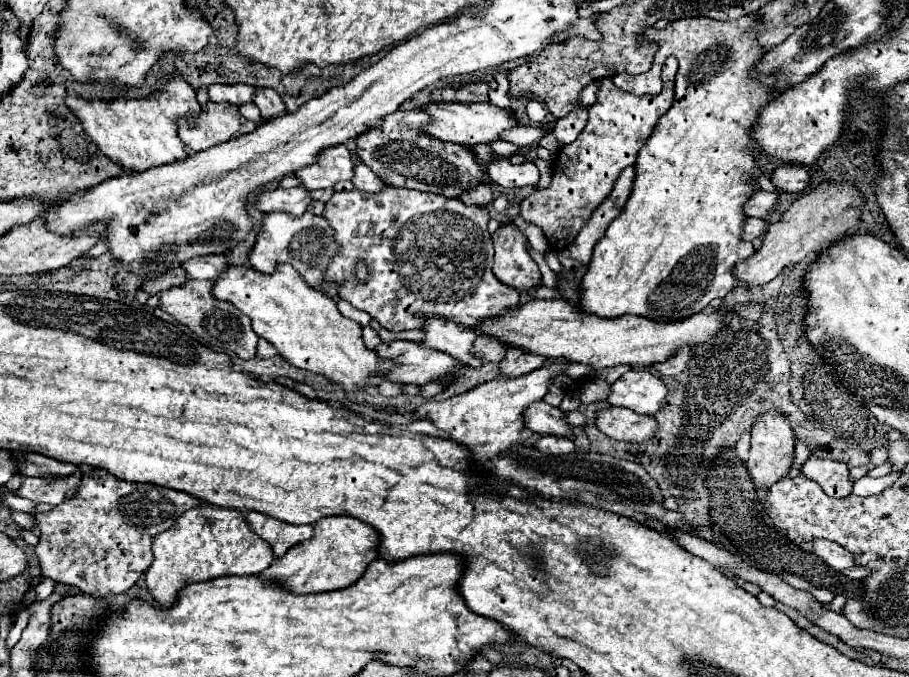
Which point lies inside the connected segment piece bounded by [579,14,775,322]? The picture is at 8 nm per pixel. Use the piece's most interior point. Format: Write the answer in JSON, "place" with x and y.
{"place":[671,251]}

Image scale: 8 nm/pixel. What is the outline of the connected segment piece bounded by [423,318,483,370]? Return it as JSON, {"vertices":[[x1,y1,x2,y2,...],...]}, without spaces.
{"vertices":[[431,318,425,322,425,340,423,344,429,348,445,350,453,358,459,358,469,368,481,368,481,360,473,354,473,340,477,338,475,330,457,326,455,322,449,322,445,318]]}

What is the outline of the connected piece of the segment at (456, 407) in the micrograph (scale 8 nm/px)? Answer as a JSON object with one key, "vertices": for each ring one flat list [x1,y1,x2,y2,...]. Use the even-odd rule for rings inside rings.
{"vertices":[[565,358,561,360,549,360,545,366,523,374,515,378,495,378,489,382,483,382,463,394,445,398,445,400,429,400,427,404,417,408,417,418,429,418,437,428,445,430,451,440,457,440,473,452,473,458,477,464,483,464,491,460,493,456,509,450,513,442,521,442,525,434,525,410,533,402,541,402,543,396,549,392,549,386,553,378,565,372,569,364]]}

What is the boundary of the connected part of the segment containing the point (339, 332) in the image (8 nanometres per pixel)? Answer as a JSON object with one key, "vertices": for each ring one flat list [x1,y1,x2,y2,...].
{"vertices":[[291,264,277,266,273,274,261,274,245,266,229,266,215,282,213,296,231,302,247,314,255,334,271,342,291,366,321,374,347,392,379,386,393,368,393,362,383,360,375,350,365,346,361,324,345,318,337,302,311,288]]}

